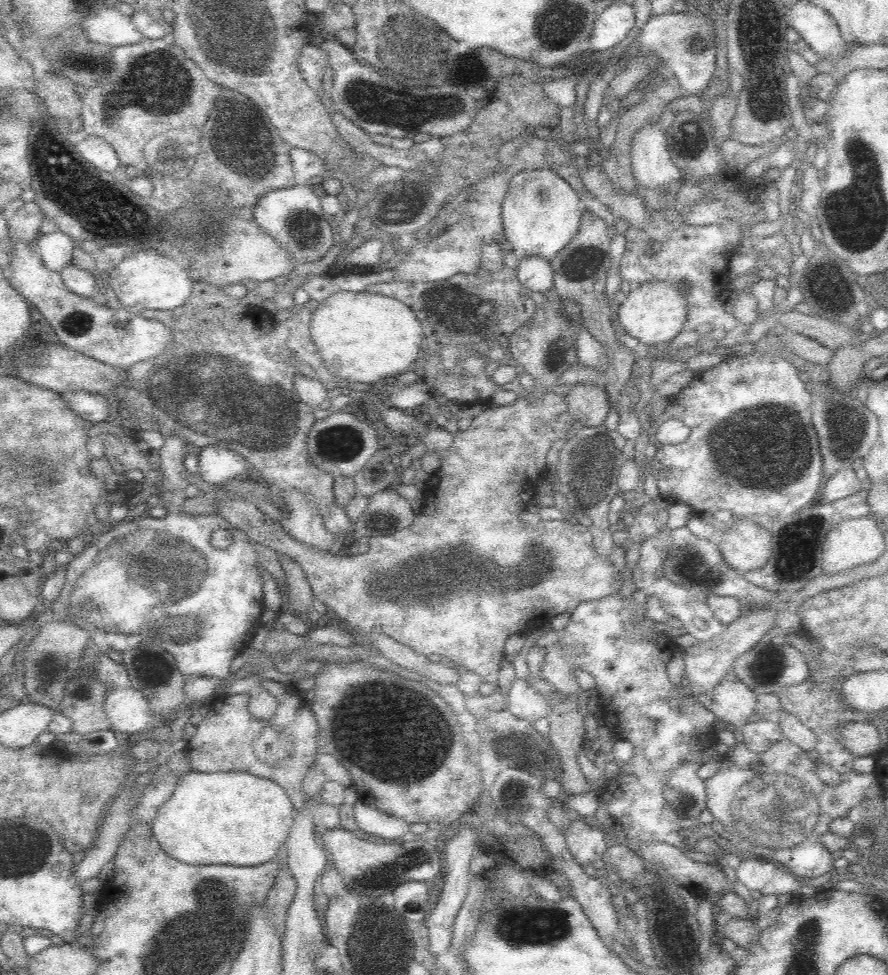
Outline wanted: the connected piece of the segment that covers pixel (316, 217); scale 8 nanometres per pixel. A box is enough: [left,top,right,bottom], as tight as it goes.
[254,186,334,264]

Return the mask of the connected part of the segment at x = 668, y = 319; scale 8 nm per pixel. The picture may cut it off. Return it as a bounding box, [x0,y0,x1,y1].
[618,280,686,346]

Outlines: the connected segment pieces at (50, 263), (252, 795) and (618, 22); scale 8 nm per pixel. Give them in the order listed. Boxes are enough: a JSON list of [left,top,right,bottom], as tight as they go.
[[34,230,78,272],[152,772,294,866],[590,2,636,54]]

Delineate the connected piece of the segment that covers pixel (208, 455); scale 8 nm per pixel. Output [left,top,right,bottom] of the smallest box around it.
[200,446,252,488]

